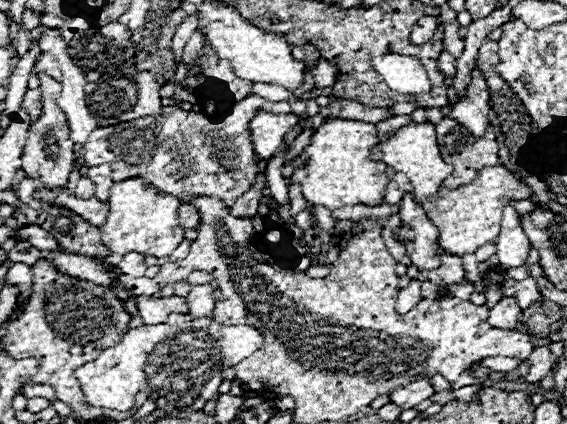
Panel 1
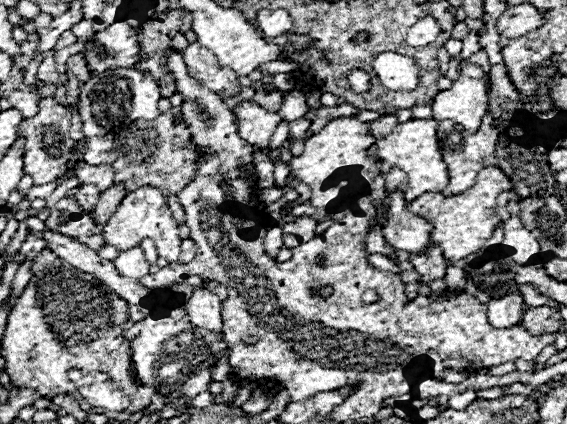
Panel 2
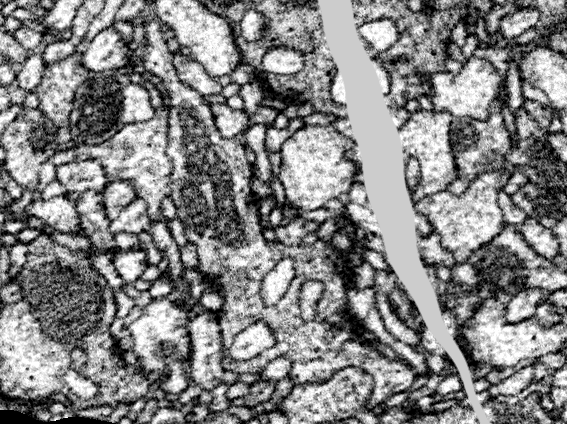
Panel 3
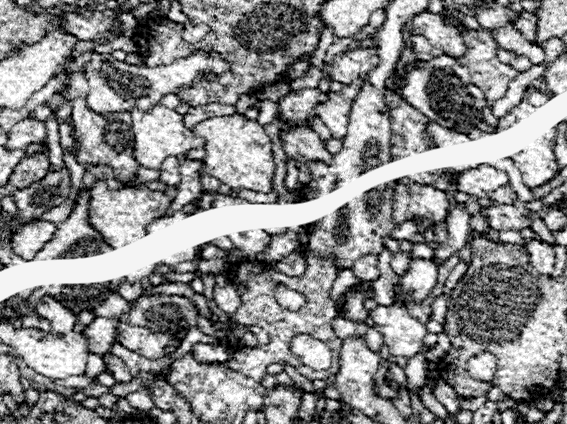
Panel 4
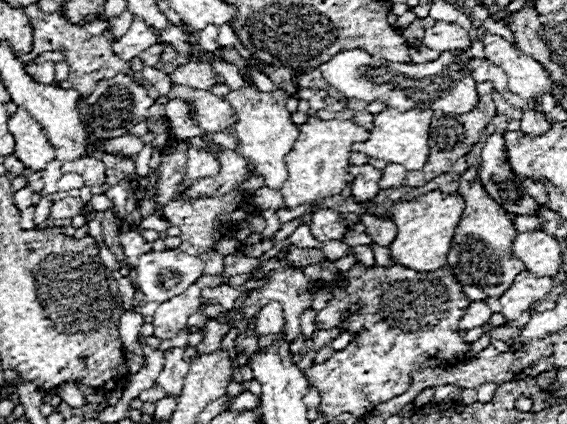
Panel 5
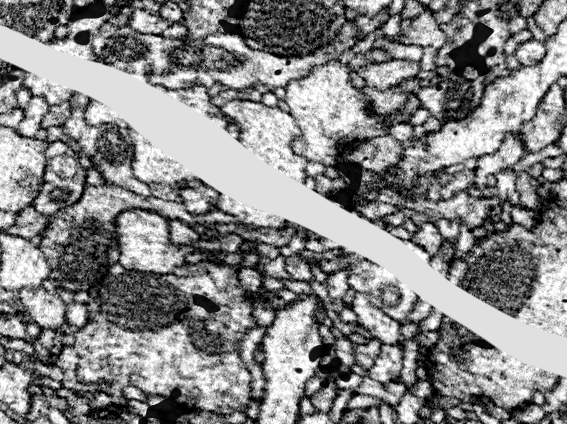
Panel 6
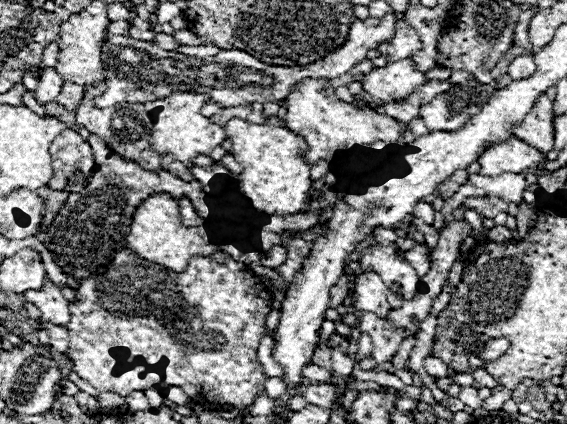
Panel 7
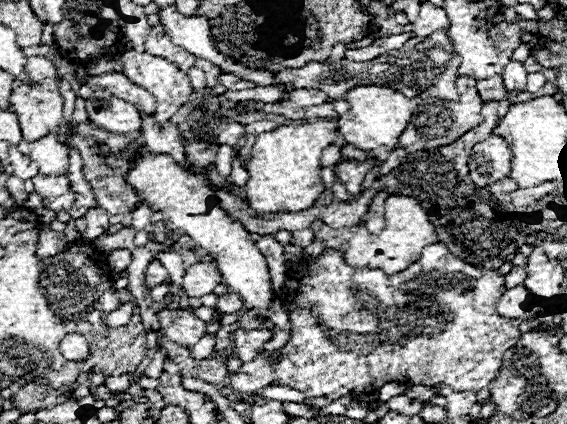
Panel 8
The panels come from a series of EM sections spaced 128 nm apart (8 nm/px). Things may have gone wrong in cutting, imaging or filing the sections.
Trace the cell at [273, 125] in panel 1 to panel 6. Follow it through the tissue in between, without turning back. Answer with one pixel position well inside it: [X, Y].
[381, 103]

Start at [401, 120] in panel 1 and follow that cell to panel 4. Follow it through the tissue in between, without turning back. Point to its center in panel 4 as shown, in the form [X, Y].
[195, 115]

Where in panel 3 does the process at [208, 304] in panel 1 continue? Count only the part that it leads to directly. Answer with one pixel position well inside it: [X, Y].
[202, 330]

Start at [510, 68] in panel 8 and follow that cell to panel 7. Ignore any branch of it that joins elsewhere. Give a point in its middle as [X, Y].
[49, 86]

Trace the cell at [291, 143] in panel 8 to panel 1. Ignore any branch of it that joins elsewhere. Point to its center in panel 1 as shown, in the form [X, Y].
[334, 171]

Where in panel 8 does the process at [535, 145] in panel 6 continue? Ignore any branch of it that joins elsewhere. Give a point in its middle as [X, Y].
[39, 108]

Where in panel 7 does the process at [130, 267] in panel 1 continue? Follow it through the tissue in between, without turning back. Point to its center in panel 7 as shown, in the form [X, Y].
[401, 279]

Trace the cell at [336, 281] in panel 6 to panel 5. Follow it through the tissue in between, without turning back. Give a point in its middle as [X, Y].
[213, 263]

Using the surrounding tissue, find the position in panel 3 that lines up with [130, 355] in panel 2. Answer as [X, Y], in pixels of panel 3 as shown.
[118, 359]

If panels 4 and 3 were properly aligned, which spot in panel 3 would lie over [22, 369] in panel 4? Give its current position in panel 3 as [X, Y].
[555, 353]

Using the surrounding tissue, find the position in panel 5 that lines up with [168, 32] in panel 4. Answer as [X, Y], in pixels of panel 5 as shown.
[397, 35]

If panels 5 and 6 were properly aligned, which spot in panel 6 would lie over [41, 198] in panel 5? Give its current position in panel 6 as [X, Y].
[530, 188]

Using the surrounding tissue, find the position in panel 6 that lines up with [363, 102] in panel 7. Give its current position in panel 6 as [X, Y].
[366, 97]

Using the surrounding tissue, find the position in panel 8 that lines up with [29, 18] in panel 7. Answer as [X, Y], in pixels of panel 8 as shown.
[537, 18]

